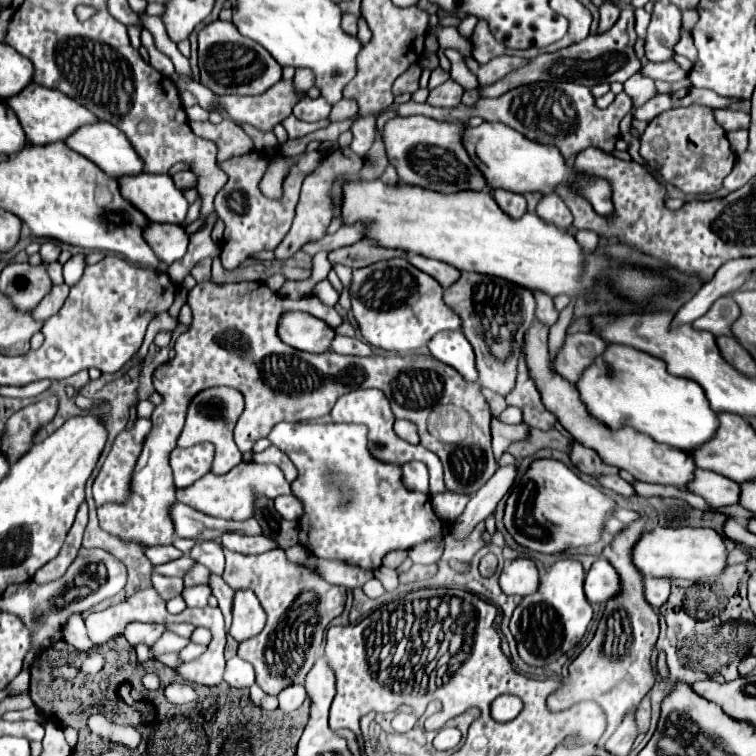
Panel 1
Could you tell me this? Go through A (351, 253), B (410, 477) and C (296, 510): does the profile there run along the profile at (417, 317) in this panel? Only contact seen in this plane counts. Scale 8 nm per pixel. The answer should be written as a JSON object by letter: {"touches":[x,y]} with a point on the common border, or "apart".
{"A":{"touches":[380,261]},"B":"apart","C":"apart"}

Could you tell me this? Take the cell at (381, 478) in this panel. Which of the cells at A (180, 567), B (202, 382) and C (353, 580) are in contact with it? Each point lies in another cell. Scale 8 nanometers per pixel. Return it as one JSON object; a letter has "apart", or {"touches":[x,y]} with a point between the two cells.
{"A":"apart","B":{"touches":[282,421]},"C":{"touches":[344,561]}}

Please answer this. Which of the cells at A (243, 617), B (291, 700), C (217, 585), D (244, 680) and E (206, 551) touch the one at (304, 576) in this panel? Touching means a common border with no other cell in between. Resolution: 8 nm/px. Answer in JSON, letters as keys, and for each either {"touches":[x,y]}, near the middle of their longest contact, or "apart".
{"A":{"touches":[261,607]},"B":{"touches":[289,685]},"C":{"touches":[227,583]},"D":{"touches":[249,663]},"E":{"touches":[224,560]}}

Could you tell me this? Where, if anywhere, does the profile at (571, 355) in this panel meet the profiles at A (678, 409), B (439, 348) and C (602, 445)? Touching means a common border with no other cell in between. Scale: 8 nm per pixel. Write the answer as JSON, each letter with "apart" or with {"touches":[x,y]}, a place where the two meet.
{"A":{"touches":[590,365]},"B":"apart","C":{"touches":[564,378]}}

